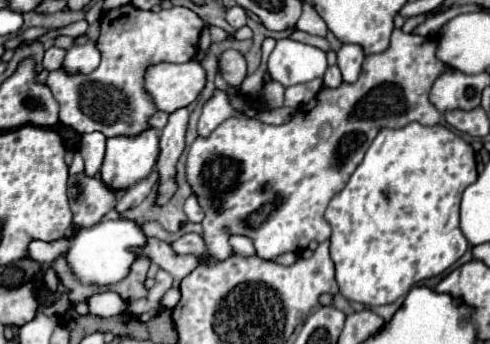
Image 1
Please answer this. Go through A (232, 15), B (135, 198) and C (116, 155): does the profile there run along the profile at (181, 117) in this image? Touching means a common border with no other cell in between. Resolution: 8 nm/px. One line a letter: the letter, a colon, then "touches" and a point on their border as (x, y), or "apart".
A: apart
B: touches (158, 178)
C: touches (159, 150)

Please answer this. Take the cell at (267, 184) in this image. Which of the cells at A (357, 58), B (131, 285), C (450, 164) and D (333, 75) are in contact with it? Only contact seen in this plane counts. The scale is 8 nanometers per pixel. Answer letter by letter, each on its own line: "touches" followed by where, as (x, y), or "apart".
A: touches (359, 74)
B: touches (146, 257)
C: touches (363, 158)
D: touches (333, 87)

